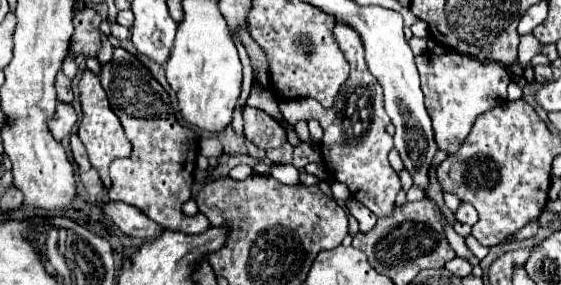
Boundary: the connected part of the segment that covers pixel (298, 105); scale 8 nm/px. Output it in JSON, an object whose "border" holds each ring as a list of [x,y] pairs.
{"border":[[[339,22],[333,28],[333,34],[351,64],[351,74],[341,86],[335,104],[325,110],[319,102],[305,98],[301,102],[283,102],[279,104],[279,110],[289,124],[297,124],[299,120],[317,120],[325,132],[321,138],[321,156],[327,172],[337,182],[345,182],[351,196],[367,206],[377,218],[389,218],[395,212],[395,196],[401,190],[401,184],[397,172],[387,160],[387,154],[393,148],[393,138],[385,130],[391,118],[383,108],[383,88],[365,64],[365,48],[359,32],[345,22]]]}

